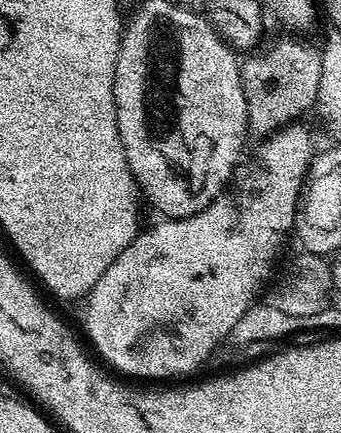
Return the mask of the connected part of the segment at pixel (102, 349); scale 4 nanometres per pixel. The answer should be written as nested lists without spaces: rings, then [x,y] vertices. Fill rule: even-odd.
[[[301,122],[286,124],[277,131],[272,132],[267,138],[260,141],[261,144],[253,152],[253,157],[249,161],[238,163],[233,170],[233,179],[229,181],[224,192],[217,195],[203,210],[199,210],[190,216],[184,216],[182,220],[172,218],[158,219],[158,224],[153,224],[149,229],[138,231],[137,237],[129,243],[127,250],[107,266],[107,270],[101,272],[99,282],[84,297],[85,304],[85,332],[89,335],[91,343],[97,347],[96,355],[106,360],[110,364],[110,369],[118,368],[121,372],[126,372],[129,376],[138,376],[141,382],[169,382],[172,376],[185,376],[188,372],[193,372],[224,340],[231,337],[235,324],[239,322],[243,314],[252,307],[258,299],[257,291],[266,287],[265,279],[269,276],[269,271],[273,268],[273,263],[277,260],[277,255],[281,252],[281,235],[285,231],[294,227],[299,216],[299,205],[301,202],[301,190],[305,187],[305,176],[309,172],[309,163],[313,161],[315,147],[313,148],[313,136],[304,128]]]

